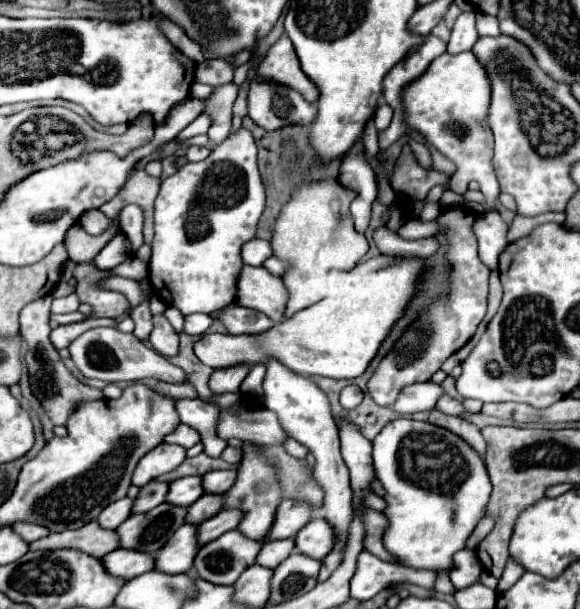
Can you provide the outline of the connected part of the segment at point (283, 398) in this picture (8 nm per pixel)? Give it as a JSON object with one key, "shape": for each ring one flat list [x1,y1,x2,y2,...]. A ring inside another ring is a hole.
{"shape":[[276,360,268,362,268,370,264,376,264,408,278,414,278,420,282,422,282,428,300,444,304,444,316,458,314,466,314,480,324,492,324,520,330,522,336,534,334,550,322,560,322,570,318,574,318,580,328,578,330,570,342,564,342,554,348,538,350,522,354,520,354,504,352,504,352,488,350,488,350,472,340,456,340,440,338,440,338,428,334,424,330,404,326,394,308,378,288,370,286,366,278,364]]}

